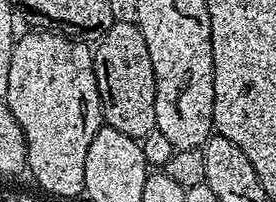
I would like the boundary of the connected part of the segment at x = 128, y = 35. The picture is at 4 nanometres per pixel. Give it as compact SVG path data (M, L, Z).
M115 21L111 25L111 29L107 29L107 33L96 40L93 51L93 68L101 98L102 120L108 126L119 129L119 133L127 133L127 137L138 141L147 133L156 131L155 69L151 69L151 53L147 53L147 41L143 41L143 33L137 28L136 22Z

